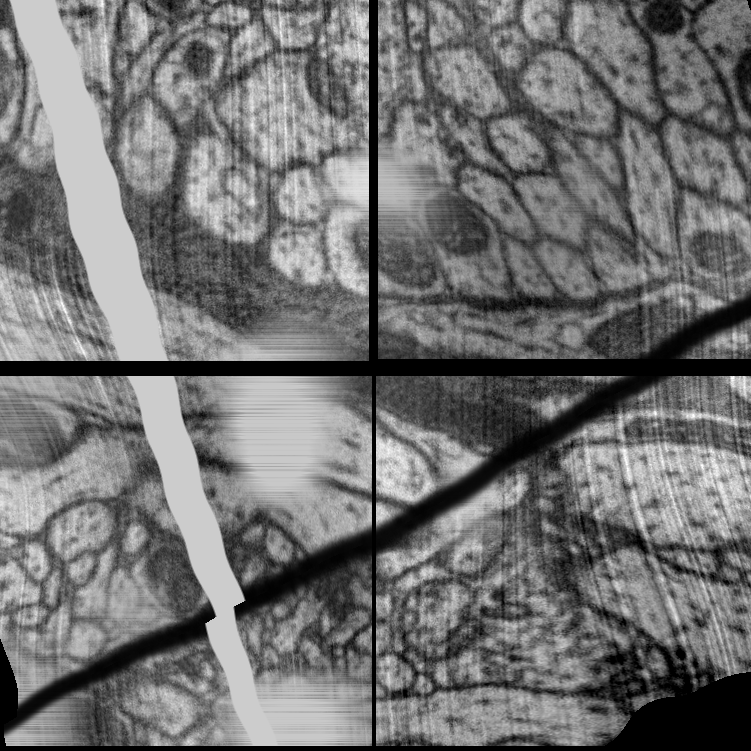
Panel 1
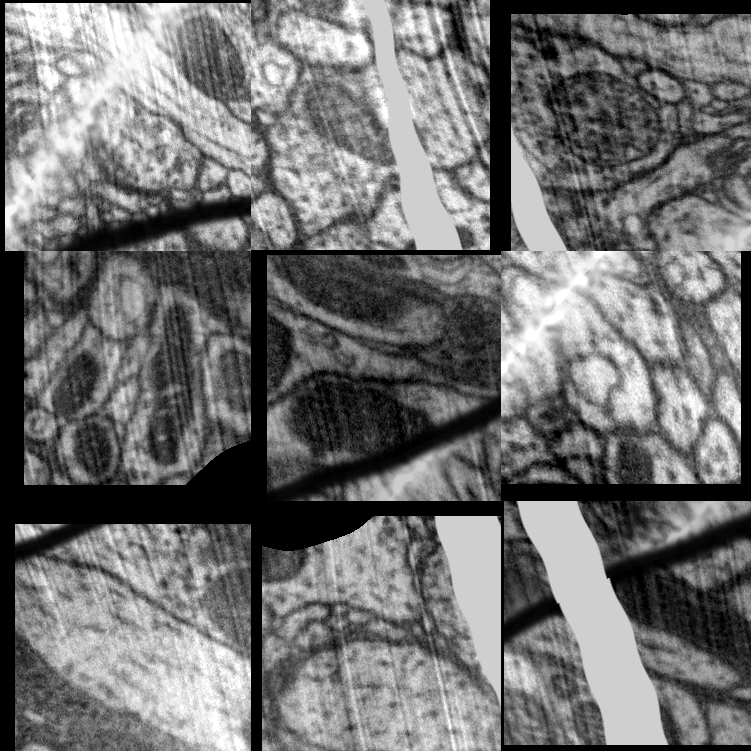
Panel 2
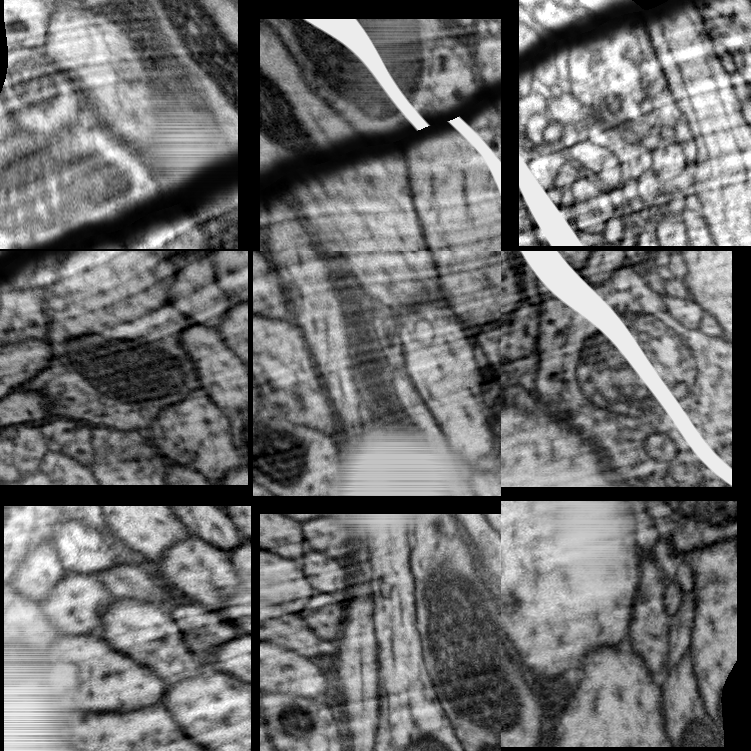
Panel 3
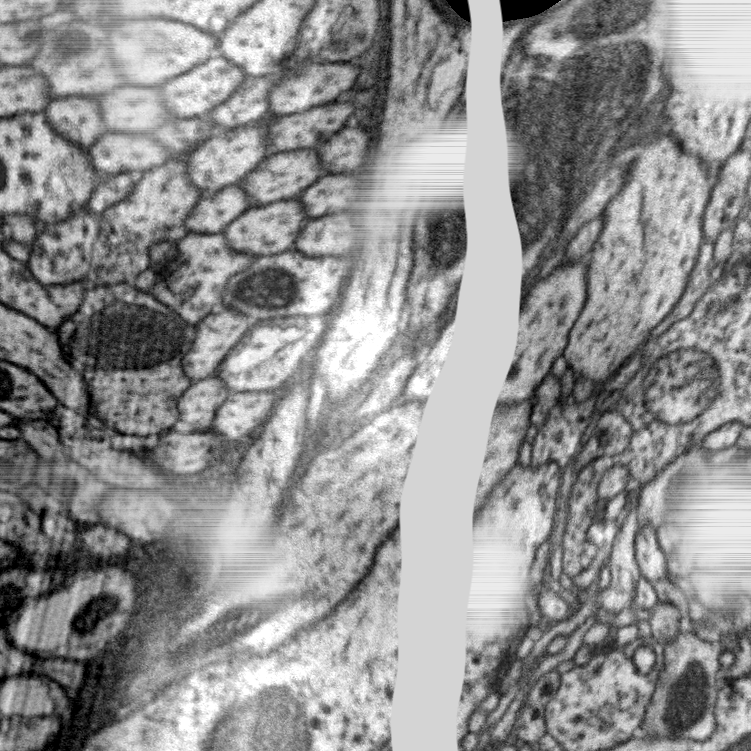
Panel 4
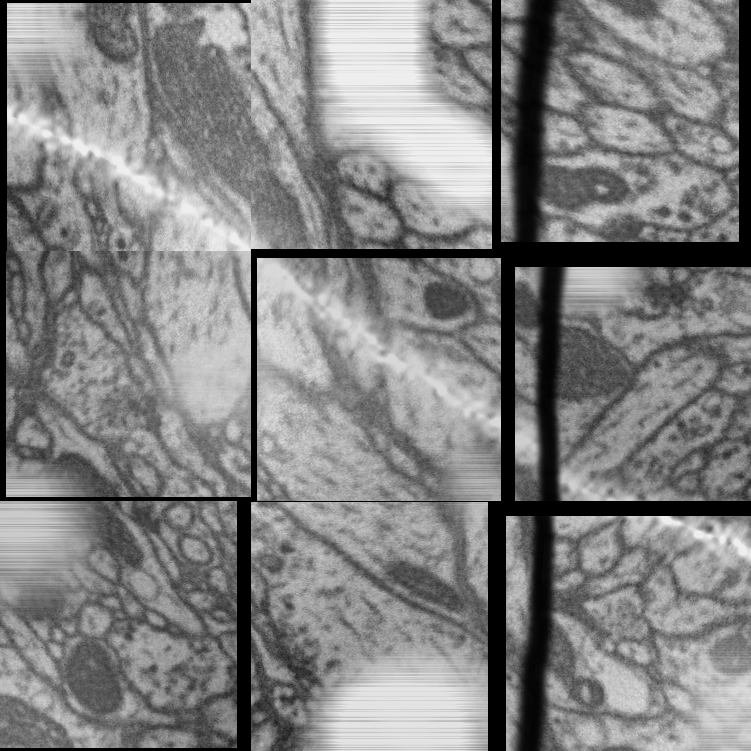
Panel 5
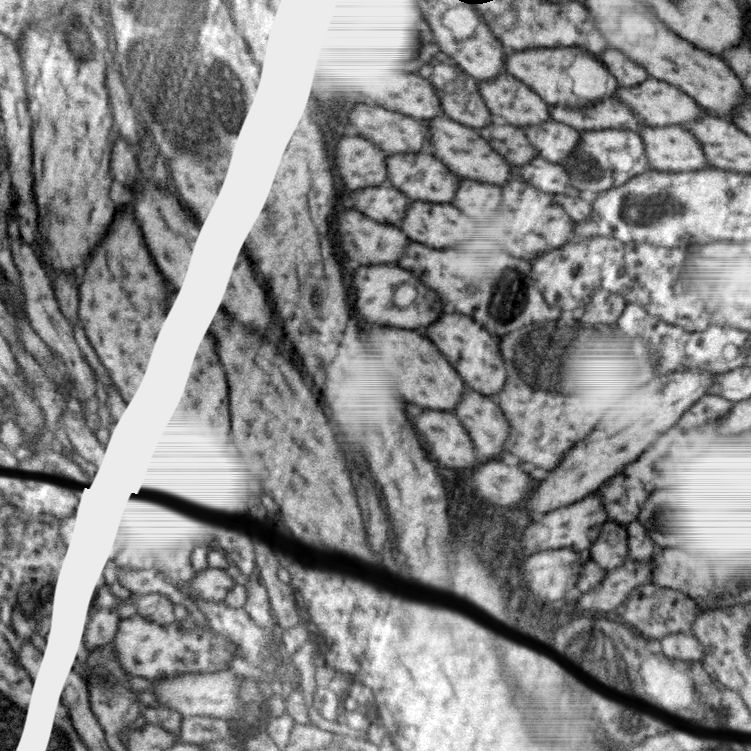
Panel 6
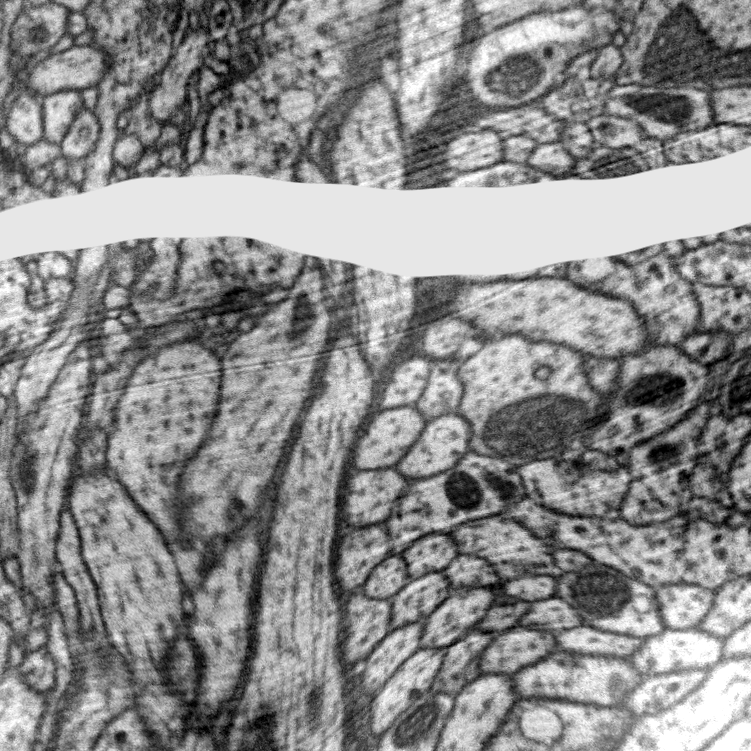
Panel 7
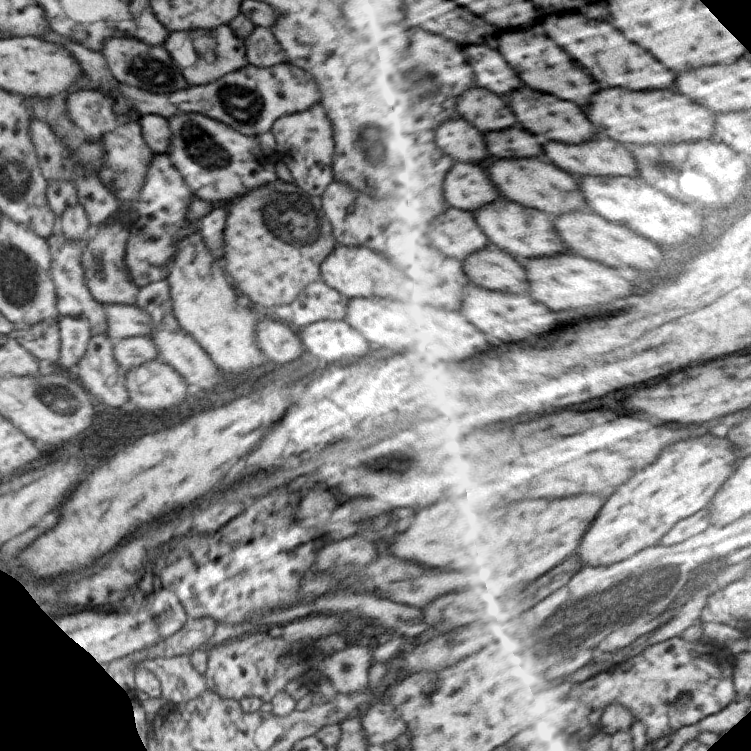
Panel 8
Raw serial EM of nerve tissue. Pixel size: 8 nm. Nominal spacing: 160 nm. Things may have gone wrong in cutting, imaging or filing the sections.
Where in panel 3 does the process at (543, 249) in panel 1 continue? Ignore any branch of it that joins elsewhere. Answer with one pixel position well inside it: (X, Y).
(327, 575)

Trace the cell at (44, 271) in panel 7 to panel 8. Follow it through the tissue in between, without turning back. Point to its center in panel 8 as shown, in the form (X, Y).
(382, 726)

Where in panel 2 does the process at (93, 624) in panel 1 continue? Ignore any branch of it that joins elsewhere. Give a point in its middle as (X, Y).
(212, 172)

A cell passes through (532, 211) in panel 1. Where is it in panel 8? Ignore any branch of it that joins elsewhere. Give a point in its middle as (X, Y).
(521, 231)

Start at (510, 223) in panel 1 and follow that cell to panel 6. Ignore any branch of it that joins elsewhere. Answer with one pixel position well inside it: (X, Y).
(442, 227)

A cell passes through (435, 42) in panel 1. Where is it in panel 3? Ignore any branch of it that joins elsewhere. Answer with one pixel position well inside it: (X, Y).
(65, 470)

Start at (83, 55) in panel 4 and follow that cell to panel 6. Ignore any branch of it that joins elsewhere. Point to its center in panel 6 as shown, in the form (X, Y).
(609, 115)

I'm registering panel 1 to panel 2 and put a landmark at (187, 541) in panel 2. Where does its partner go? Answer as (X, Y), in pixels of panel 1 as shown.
(102, 489)

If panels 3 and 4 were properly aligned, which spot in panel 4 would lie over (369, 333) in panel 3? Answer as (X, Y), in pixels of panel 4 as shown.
(346, 407)

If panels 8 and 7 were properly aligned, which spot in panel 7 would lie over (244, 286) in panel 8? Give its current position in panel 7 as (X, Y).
(494, 351)

